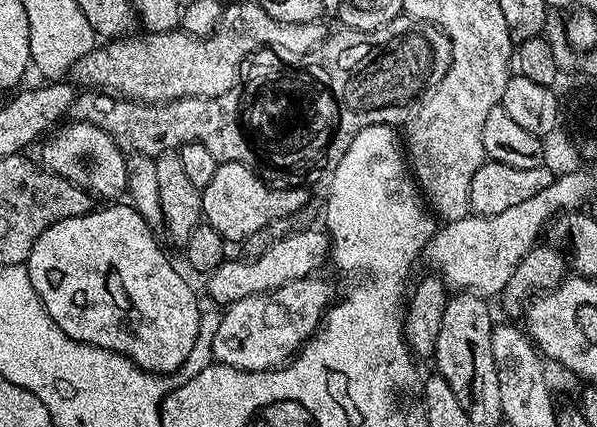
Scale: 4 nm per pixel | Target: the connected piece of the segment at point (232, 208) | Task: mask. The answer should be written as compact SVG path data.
M220 163L211 179L201 191L201 216L211 228L215 228L225 239L233 244L240 240L248 240L259 228L271 224L280 218L292 214L301 214L309 202L309 194L305 188L292 190L275 190L268 182L264 182L255 170L249 170L239 163Z

